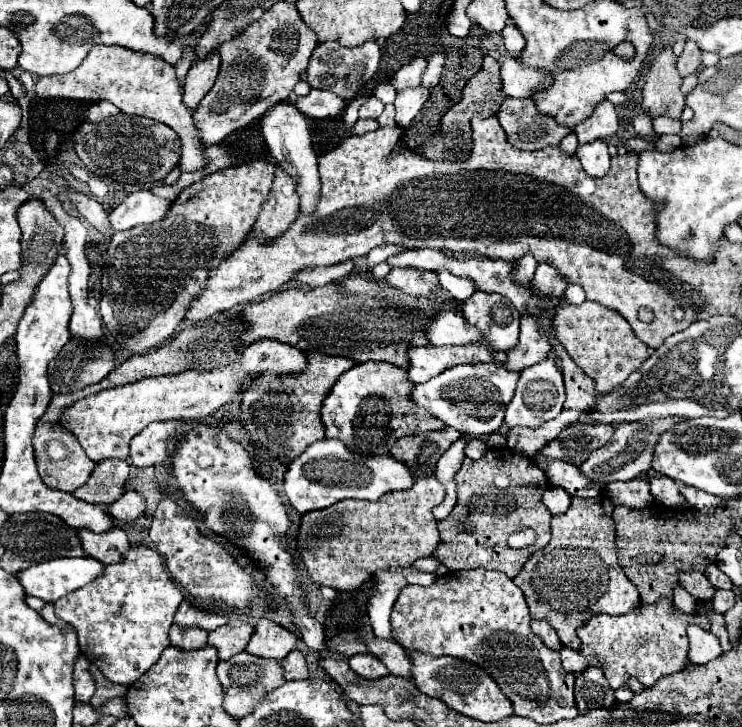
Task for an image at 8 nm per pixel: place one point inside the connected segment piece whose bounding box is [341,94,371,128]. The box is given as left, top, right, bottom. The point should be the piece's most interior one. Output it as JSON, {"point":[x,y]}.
{"point":[350,116]}

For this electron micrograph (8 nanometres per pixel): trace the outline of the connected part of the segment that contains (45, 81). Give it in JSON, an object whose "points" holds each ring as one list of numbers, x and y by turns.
{"points":[[94,46,84,62,68,72,54,76,40,76,36,82,36,94,42,98,70,98,70,100,88,100,112,102,120,112,132,116,146,116,170,126,180,142,180,170,200,170,206,162,202,158,204,150,198,146,198,134,194,134,194,124,190,120,190,110,182,102,182,90,176,82,174,66,154,58,150,54,138,54,126,48,110,48,110,46]]}

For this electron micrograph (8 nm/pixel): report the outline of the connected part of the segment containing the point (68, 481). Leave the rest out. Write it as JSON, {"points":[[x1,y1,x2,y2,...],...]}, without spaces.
{"points":[[38,422,32,444,34,444,38,472,48,488,56,488,56,490,72,494,76,488,80,488,88,480,88,476,92,474,92,470,96,466,96,462,92,462,86,456,82,446,78,446,78,440,74,438,74,434,70,434,68,430,62,430,62,426]]}

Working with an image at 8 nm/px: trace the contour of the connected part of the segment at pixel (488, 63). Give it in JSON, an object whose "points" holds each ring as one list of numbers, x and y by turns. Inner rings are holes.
{"points":[[486,56,484,58,484,64,480,68,478,74,474,74,464,90,462,90,462,100,456,102,442,118,442,130,430,138,422,148,420,148,420,154,430,158,430,160,460,160,460,156,466,156,470,152,470,120,474,116,496,116,496,112,500,110,502,102,506,100,508,96,504,94,502,90,502,78,500,78,500,64,496,58,492,56]]}

